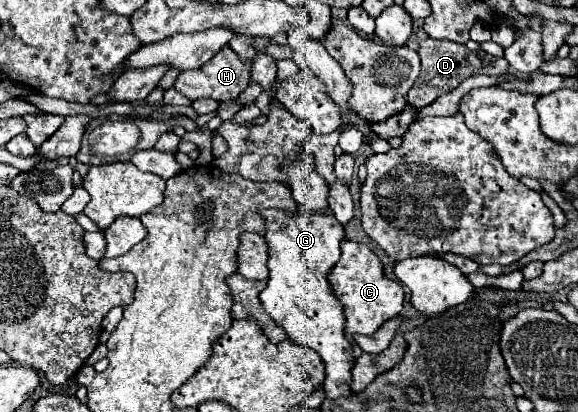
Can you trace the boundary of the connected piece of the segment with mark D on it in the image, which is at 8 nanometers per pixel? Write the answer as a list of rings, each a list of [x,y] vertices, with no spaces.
[[[432,37],[424,39],[420,43],[420,49],[418,49],[418,55],[422,59],[422,71],[418,75],[418,81],[412,85],[410,93],[408,93],[408,103],[414,105],[414,107],[426,107],[430,105],[436,97],[452,91],[454,87],[458,87],[464,79],[468,79],[470,75],[476,75],[476,73],[486,73],[486,75],[502,75],[510,69],[508,61],[504,57],[492,57],[490,55],[490,63],[484,63],[486,61],[486,53],[482,51],[470,51],[466,45],[458,45],[454,41],[436,41]]]

